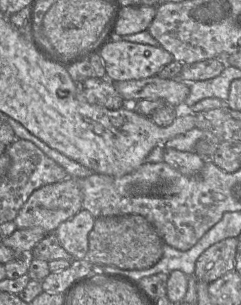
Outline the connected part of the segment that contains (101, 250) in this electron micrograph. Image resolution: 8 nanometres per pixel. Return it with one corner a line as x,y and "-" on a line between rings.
121,215
95,218
88,235
86,259
94,265
92,271
111,265
125,270
144,270
157,264
163,255
164,241
155,228
141,215

